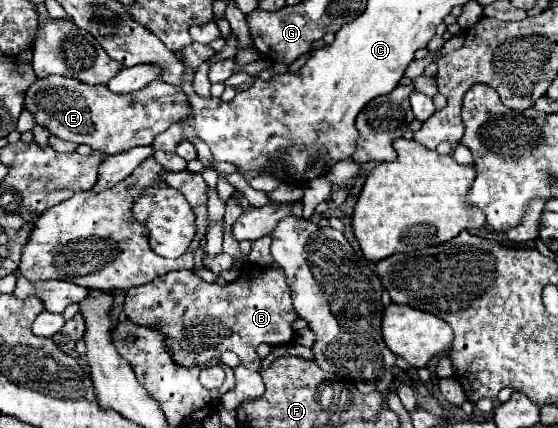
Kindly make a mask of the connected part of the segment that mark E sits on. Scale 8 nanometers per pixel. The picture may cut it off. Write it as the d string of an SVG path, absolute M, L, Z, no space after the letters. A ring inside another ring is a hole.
M58 75L36 79L26 91L24 107L32 111L36 123L46 127L52 135L72 143L86 143L92 149L98 149L106 155L116 155L134 149L138 145L152 145L156 135L164 133L172 123L182 121L190 111L186 93L178 91L178 87L170 87L170 84L162 80L154 80L141 90L126 95L114 95L106 89L106 85L86 85L86 83L78 83L76 79L66 79Z

